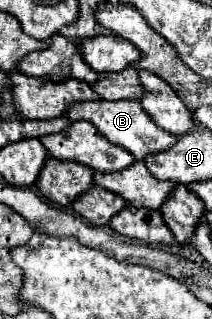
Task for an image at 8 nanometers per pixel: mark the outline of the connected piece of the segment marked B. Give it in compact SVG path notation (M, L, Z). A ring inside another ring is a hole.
M83 101L83 103L73 103L67 111L65 117L69 117L69 121L89 121L93 123L99 133L103 133L105 139L109 139L113 145L121 145L123 149L127 149L135 159L145 159L145 155L149 153L157 153L157 151L165 151L169 149L177 137L171 133L165 133L163 129L159 129L149 115L141 109L139 101Z

